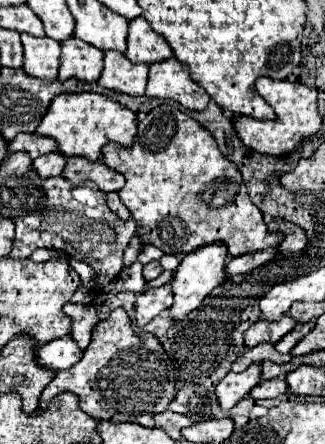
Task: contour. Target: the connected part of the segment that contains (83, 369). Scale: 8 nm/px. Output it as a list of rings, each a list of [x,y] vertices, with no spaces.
[[[122,308],[110,312],[106,320],[100,320],[92,332],[90,346],[84,356],[72,368],[58,372],[54,380],[44,388],[40,396],[40,408],[48,406],[48,400],[62,392],[78,396],[80,408],[98,420],[108,422],[136,422],[144,428],[154,426],[154,414],[164,412],[176,394],[176,380],[172,362],[160,342],[152,334],[136,334],[132,322]]]

